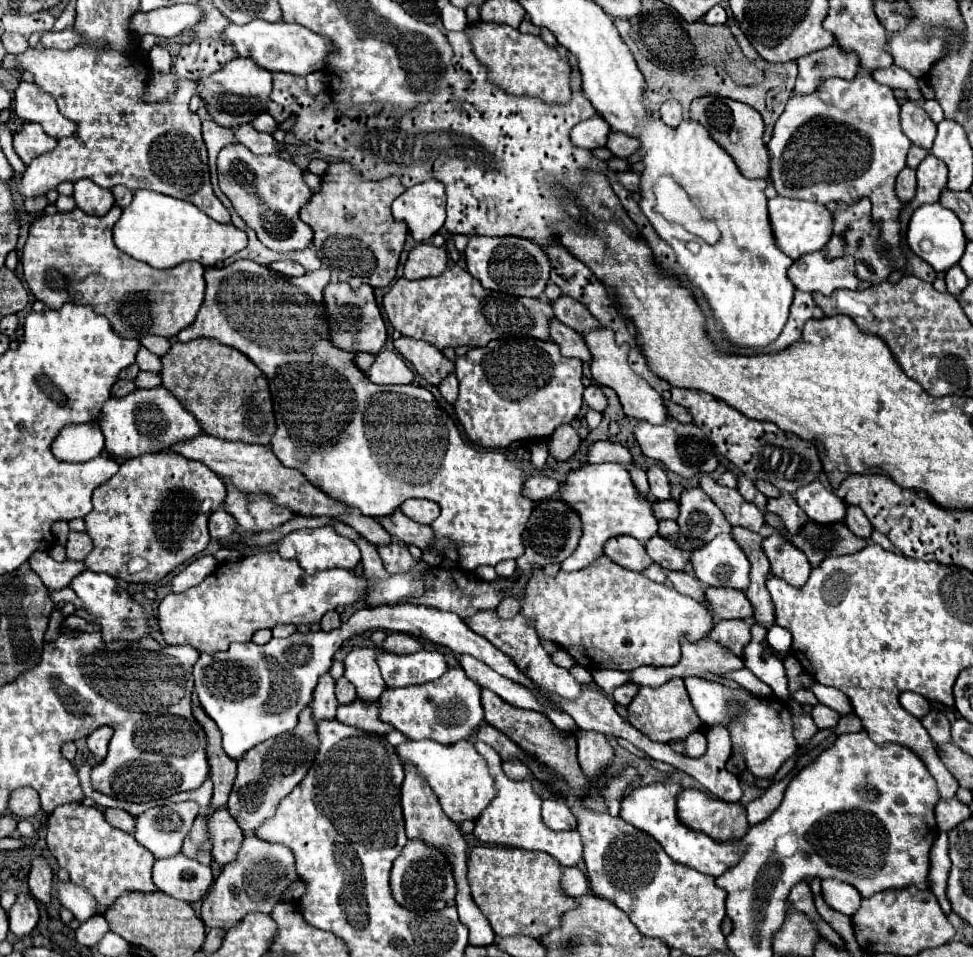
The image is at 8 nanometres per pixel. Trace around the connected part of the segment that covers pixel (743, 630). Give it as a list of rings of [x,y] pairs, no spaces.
[[[739,619],[717,621],[717,623],[713,625],[713,629],[709,631],[707,637],[719,641],[723,647],[729,647],[735,655],[741,657],[743,647],[751,641],[749,623],[747,623],[747,621],[739,621]]]

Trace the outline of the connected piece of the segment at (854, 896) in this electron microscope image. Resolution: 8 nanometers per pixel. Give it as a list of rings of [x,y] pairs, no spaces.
[[[825,879],[821,887],[821,895],[831,909],[847,917],[853,917],[861,905],[861,895],[857,893],[857,889],[839,879]]]

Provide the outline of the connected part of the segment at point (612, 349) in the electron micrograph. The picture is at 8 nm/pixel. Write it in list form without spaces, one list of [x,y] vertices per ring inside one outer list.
[[[599,327],[599,329],[593,329],[591,333],[583,335],[591,355],[593,355],[593,361],[591,361],[591,373],[593,373],[593,379],[599,383],[599,385],[607,385],[611,387],[621,405],[623,405],[623,411],[627,417],[633,417],[637,421],[649,421],[653,425],[661,425],[661,423],[667,423],[669,415],[681,423],[693,423],[691,415],[685,411],[685,407],[681,405],[675,405],[675,403],[667,403],[667,411],[665,411],[665,401],[663,397],[643,379],[639,377],[637,373],[633,373],[633,369],[629,367],[627,363],[627,349],[625,347],[619,347],[615,343],[615,333],[611,329],[605,329],[605,327]]]

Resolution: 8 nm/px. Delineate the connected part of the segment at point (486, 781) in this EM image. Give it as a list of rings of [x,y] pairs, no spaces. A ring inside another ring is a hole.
[[[431,739],[409,741],[409,743],[399,745],[397,753],[403,761],[411,761],[419,769],[419,773],[427,779],[427,783],[439,797],[441,807],[447,813],[447,817],[455,821],[457,825],[461,825],[467,819],[475,821],[495,797],[493,777],[489,773],[485,759],[473,747],[473,741],[451,743],[451,745],[441,745]]]

